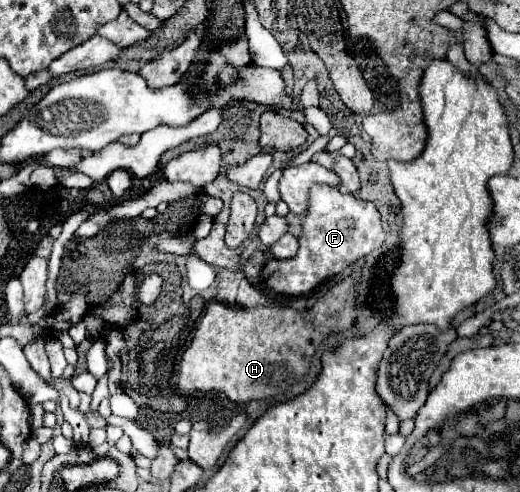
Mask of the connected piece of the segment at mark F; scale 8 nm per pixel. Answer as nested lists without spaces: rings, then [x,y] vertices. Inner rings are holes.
[[[314,185],[310,189],[310,205],[306,219],[302,223],[300,249],[292,259],[272,259],[264,265],[262,279],[268,289],[286,295],[306,295],[324,279],[342,273],[346,267],[354,265],[358,259],[366,257],[378,249],[386,233],[380,223],[380,213],[370,201],[362,201],[354,195],[344,195],[328,185]]]

